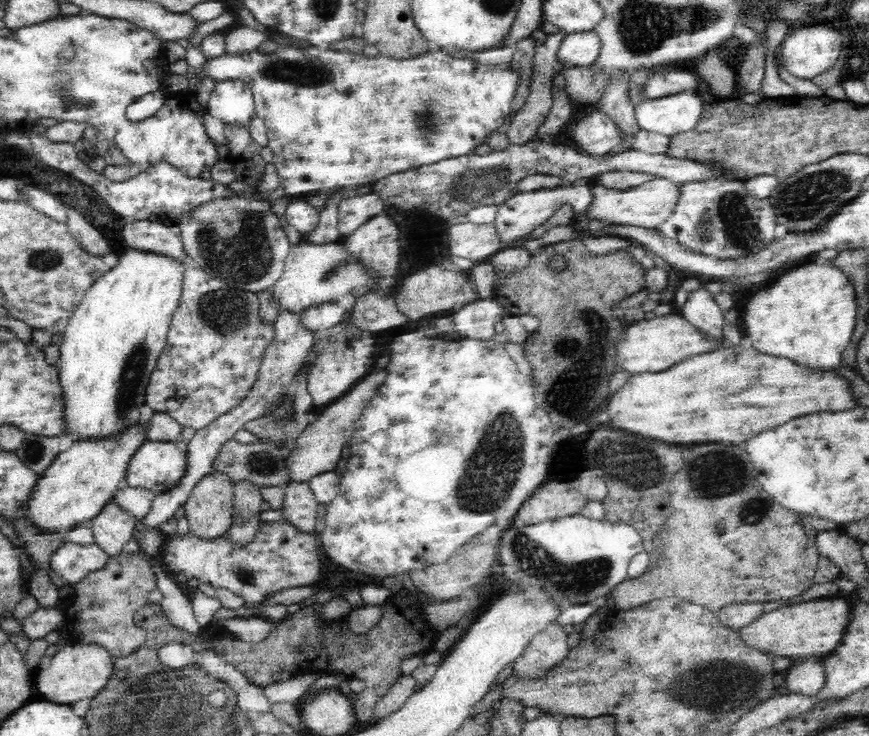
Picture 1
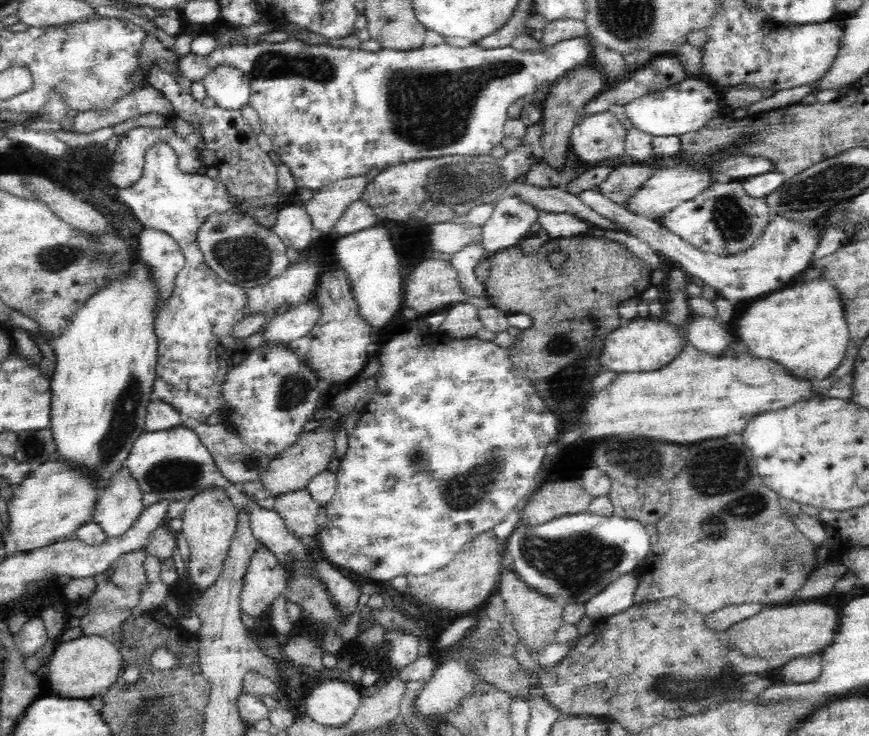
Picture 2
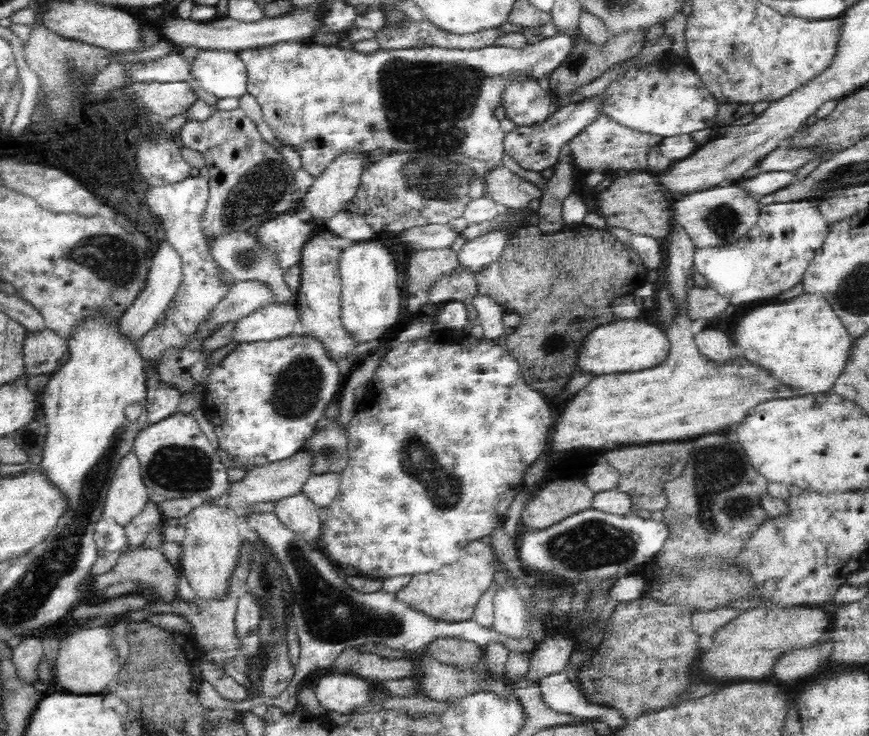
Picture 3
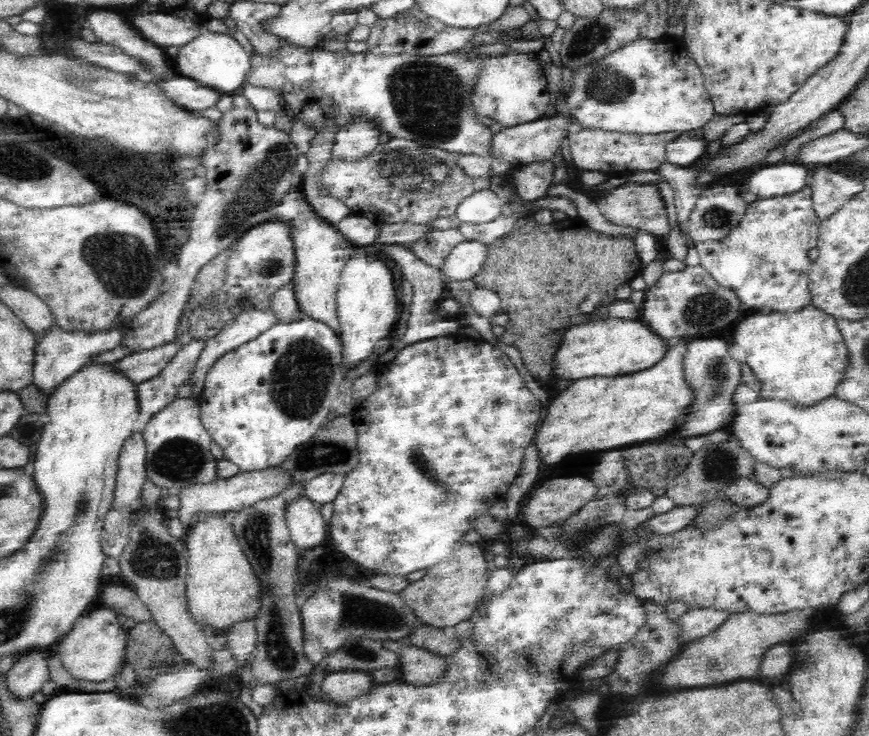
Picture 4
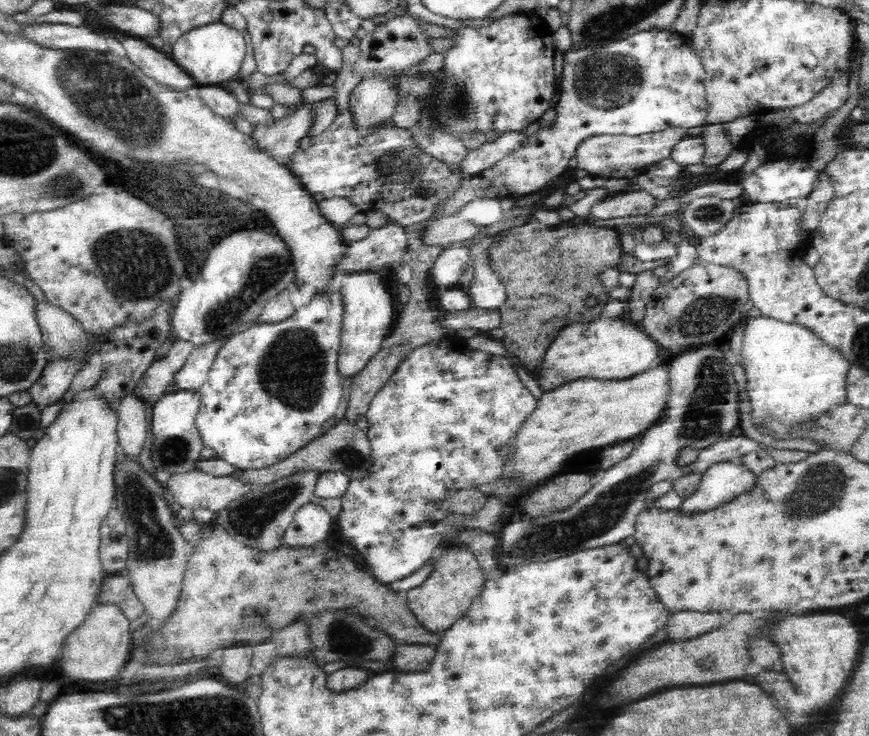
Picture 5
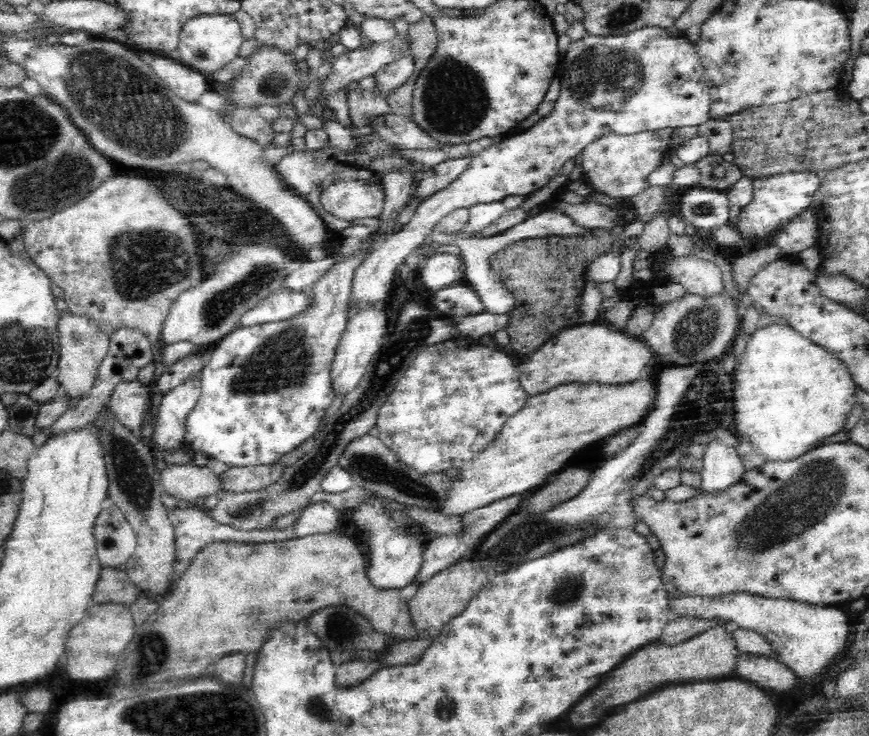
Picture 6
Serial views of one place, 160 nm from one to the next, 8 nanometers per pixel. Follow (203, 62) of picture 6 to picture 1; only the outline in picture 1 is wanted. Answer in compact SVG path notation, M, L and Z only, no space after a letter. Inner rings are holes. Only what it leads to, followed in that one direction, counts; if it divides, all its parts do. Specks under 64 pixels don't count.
M241 79L216 81L206 112L214 118L220 118L224 124L248 127L255 115L253 92Z

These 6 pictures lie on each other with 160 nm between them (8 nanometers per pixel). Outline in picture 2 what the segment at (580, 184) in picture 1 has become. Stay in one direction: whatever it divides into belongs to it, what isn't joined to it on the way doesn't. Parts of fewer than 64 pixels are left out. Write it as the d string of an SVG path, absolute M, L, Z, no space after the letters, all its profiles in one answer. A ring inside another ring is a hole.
M589 189L577 195L580 197L580 200L583 200L592 210L598 212L598 214L602 214L603 217L620 223L620 226L624 227L624 230L647 242L654 252L662 256L668 256L670 261L678 263L685 272L688 272L691 278L696 276L696 281L704 280L704 284L715 288L719 296L732 300L732 302L740 302L740 300L744 300L744 298L748 300L748 298L758 298L758 296L770 294L774 292L774 290L780 290L780 288L791 284L792 280L797 280L800 274L809 267L808 264L811 264L814 258L814 248L818 246L818 241L820 240L820 232L818 232L818 228L816 228L814 222L812 222L812 226L810 226L808 222L802 224L802 222L794 222L792 218L772 215L770 222L766 224L766 228L764 228L762 234L758 236L758 240L756 240L752 246L747 247L746 250L740 250L736 252L736 254L728 255L712 254L711 252L698 250L691 244L684 242L679 236L666 230L659 220L653 221L649 218L628 212L624 206L616 204L614 201L606 198L600 191L597 192L596 190ZM514 194L494 203L493 213L482 227L484 258L516 246L537 223L539 210Z

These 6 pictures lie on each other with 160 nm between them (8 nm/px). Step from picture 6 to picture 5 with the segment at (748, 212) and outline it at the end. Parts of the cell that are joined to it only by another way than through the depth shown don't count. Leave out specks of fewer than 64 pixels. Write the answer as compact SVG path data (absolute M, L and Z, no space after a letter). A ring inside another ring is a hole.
M797 158L793 161L767 162L757 166L740 183L750 200L755 203L789 204L792 202L804 202L807 196L814 190L819 172L808 164L806 159Z

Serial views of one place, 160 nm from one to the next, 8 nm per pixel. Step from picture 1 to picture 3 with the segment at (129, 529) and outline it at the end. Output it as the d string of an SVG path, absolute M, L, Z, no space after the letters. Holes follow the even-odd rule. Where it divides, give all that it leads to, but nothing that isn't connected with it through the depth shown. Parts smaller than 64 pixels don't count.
M130 450L115 470L112 484L106 495L103 516L113 518L120 526L140 514L148 502L148 488L141 476L141 466L136 453Z

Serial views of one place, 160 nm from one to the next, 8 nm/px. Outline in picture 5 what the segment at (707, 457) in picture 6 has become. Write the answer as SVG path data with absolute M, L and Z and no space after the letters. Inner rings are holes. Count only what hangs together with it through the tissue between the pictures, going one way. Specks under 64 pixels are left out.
M731 460L714 462L701 476L700 487L682 501L679 510L712 510L740 494L746 494L758 479L758 475L750 472L744 464L736 464Z

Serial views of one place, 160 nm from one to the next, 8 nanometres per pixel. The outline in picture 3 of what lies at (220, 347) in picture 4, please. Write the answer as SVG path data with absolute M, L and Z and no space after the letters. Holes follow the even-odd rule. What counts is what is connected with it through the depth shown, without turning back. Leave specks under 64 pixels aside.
M276 302L256 308L254 312L242 316L234 322L234 334L231 342L252 343L283 338L283 335L295 334L294 322L299 320L297 305Z

